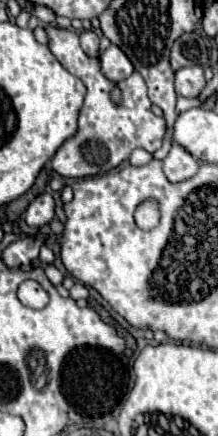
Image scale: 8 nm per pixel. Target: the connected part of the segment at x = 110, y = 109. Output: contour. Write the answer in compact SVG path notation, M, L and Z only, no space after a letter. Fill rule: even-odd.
M46 25L44 31L48 35L48 49L52 51L52 55L62 63L62 67L66 71L80 77L88 89L84 103L80 107L80 113L78 113L78 131L76 131L76 135L66 139L60 145L60 149L54 153L54 157L50 161L52 169L56 173L60 173L62 177L70 177L70 179L94 177L94 175L102 175L110 169L116 169L122 161L126 161L130 157L132 149L136 149L136 147L142 147L150 153L160 149L162 137L166 133L166 123L162 117L156 117L150 111L150 99L146 95L146 83L144 83L142 75L138 71L134 71L124 81L110 81L102 73L100 59L90 57L82 51L74 29L70 31L70 29ZM116 85L124 95L124 101L120 107L110 101L110 91Z

